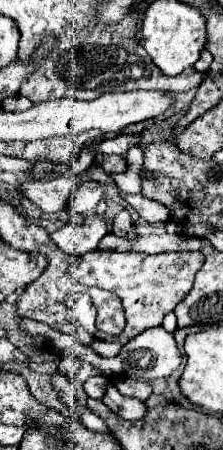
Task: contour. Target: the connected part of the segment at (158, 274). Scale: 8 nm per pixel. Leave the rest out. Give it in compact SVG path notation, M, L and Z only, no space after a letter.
M96 250L82 256L78 268L72 274L72 280L82 286L98 286L102 290L114 292L126 310L126 328L118 336L108 336L94 326L94 306L90 296L70 294L66 298L68 306L72 308L76 320L88 330L94 338L106 342L122 342L136 338L140 332L160 326L164 314L172 312L180 300L192 290L194 276L202 268L204 256L200 252L176 252L176 254L144 254L144 252L116 252L116 250Z

